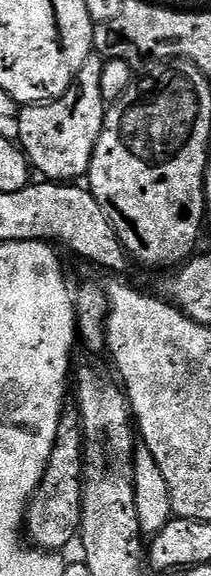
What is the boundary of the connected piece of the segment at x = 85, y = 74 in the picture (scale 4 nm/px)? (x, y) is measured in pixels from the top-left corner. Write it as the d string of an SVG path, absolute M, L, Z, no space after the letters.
M91 55L61 99L47 104L29 104L18 113L17 143L27 163L38 175L39 172L43 175L40 177L51 182L75 182L86 177L109 107L108 101L101 98L103 62L102 56Z

